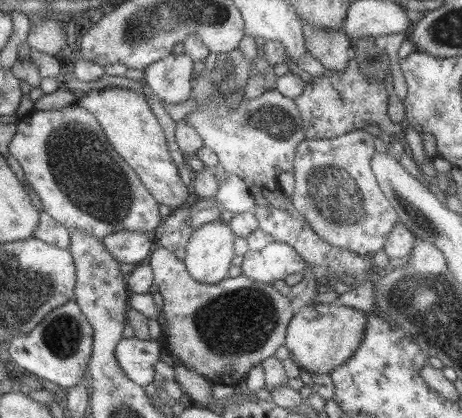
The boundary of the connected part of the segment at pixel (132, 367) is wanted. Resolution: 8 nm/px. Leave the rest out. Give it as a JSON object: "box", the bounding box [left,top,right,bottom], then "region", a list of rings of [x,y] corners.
{"box":[116,338,162,387],"region":[[[123,338],[116,344],[116,362],[130,381],[144,387],[154,379],[153,366],[159,361],[161,350],[162,345],[156,340]]]}

